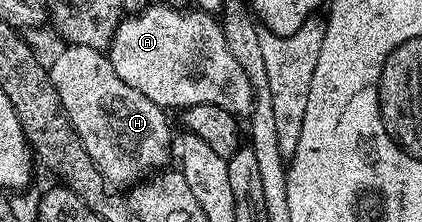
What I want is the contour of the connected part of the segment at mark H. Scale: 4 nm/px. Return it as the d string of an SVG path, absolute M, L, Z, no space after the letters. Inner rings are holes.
M76 45L62 46L62 51L48 64L47 70L55 89L61 98L61 108L67 113L71 125L75 125L75 133L83 141L87 153L91 153L91 161L103 173L110 184L129 183L137 185L146 178L149 167L165 167L169 163L169 155L175 151L175 135L169 128L166 108L149 100L139 91L119 77L112 64L110 56L98 53L94 47L78 47Z

